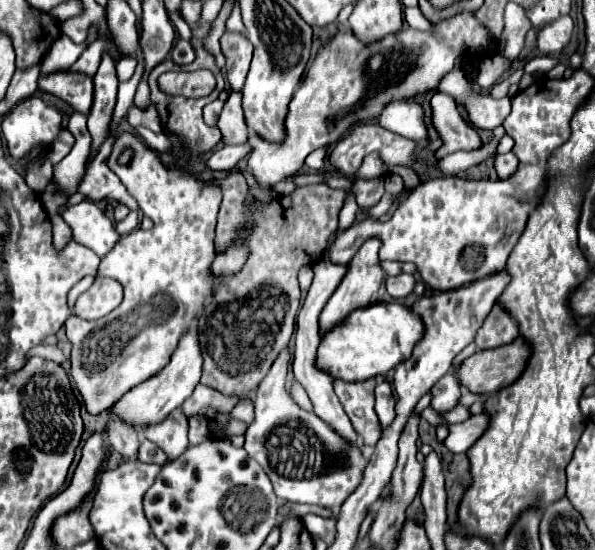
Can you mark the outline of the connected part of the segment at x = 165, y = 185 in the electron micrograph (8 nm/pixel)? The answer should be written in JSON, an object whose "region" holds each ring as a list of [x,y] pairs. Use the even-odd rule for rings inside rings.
{"region":[[[125,132],[115,140],[109,168],[137,200],[141,212],[153,220],[153,228],[122,236],[113,250],[101,258],[98,273],[121,282],[125,290],[123,302],[99,320],[87,322],[71,316],[65,322],[67,338],[73,346],[69,376],[89,414],[109,410],[127,390],[169,364],[179,338],[187,332],[215,284],[211,264],[215,258],[213,238],[221,190],[193,178],[189,172],[165,168],[157,154],[133,132]],[[125,148],[133,150],[133,158],[123,166],[119,156]]]}

